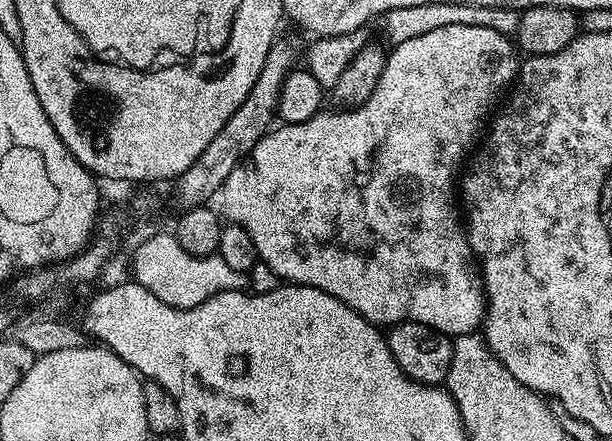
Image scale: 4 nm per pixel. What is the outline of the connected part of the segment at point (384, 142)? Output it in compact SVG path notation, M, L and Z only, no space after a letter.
M449 24L449 28L436 28L434 32L425 32L425 36L416 36L414 40L398 43L392 50L395 51L387 54L387 62L377 80L377 88L373 88L373 96L369 96L365 104L355 107L354 110L340 109L335 112L339 114L320 112L308 122L283 124L279 126L280 130L275 128L267 133L249 155L251 166L240 164L233 168L233 172L229 172L229 180L225 180L221 191L221 214L228 223L243 226L245 232L253 236L259 261L267 264L284 283L317 288L341 300L341 304L353 308L353 312L357 312L365 320L383 328L396 322L420 322L443 334L470 334L480 329L485 317L485 295L481 267L475 253L471 251L467 232L457 209L457 179L461 174L459 165L462 164L463 157L464 162L468 157L467 145L470 144L471 137L478 132L479 125L488 121L492 113L491 105L498 100L499 93L516 81L521 69L520 59L515 59L517 46L508 35L493 32L493 28Z

